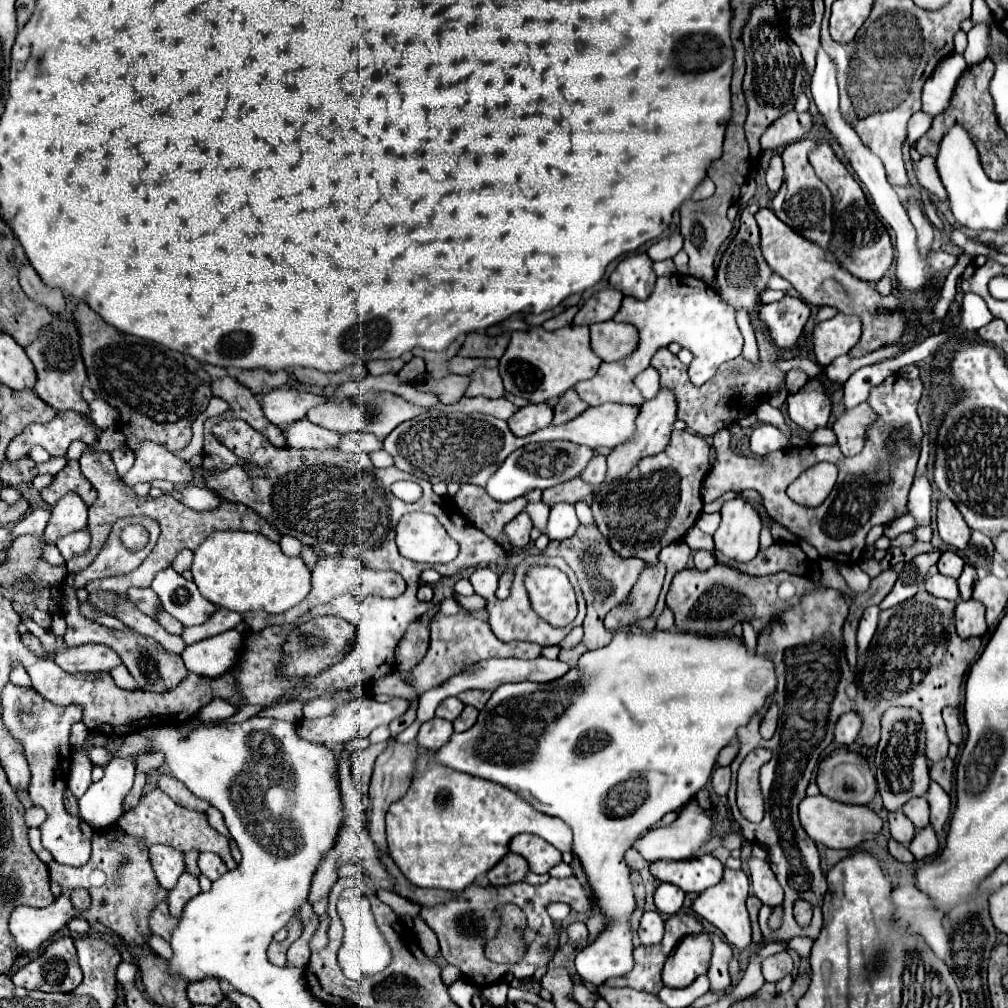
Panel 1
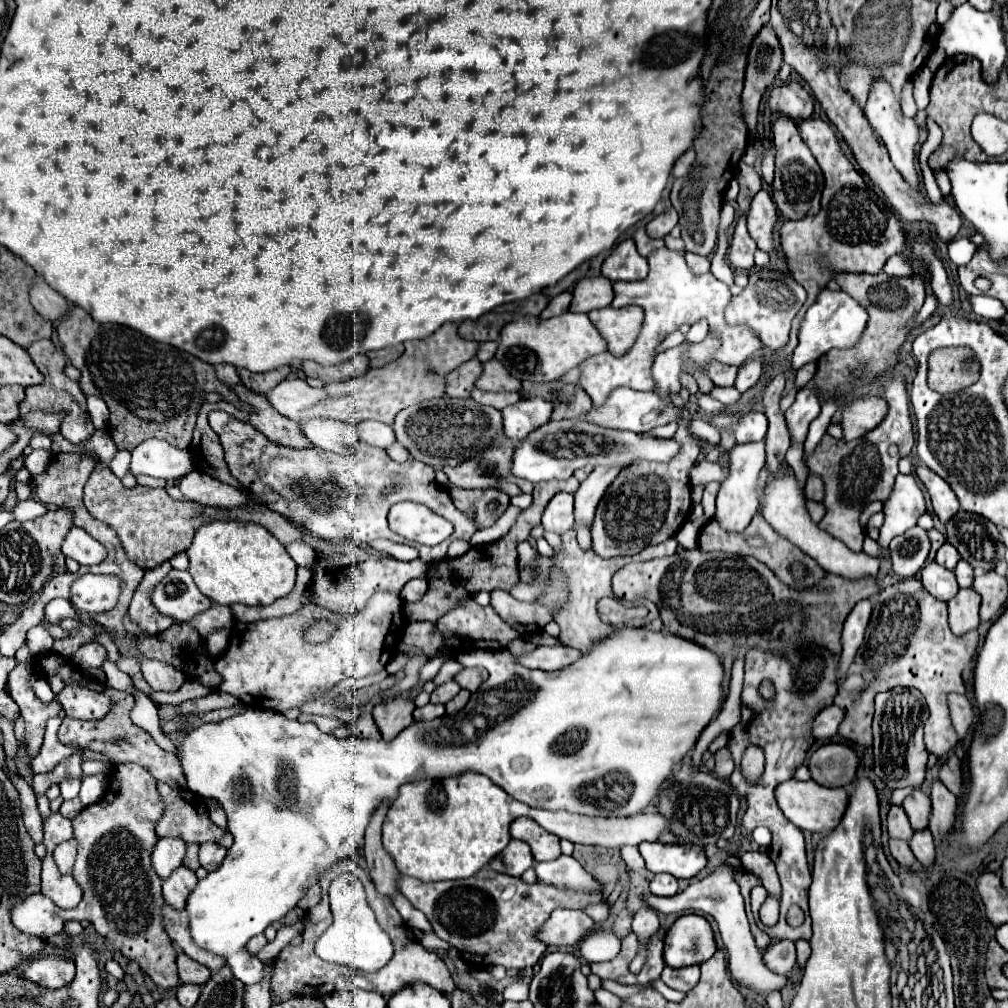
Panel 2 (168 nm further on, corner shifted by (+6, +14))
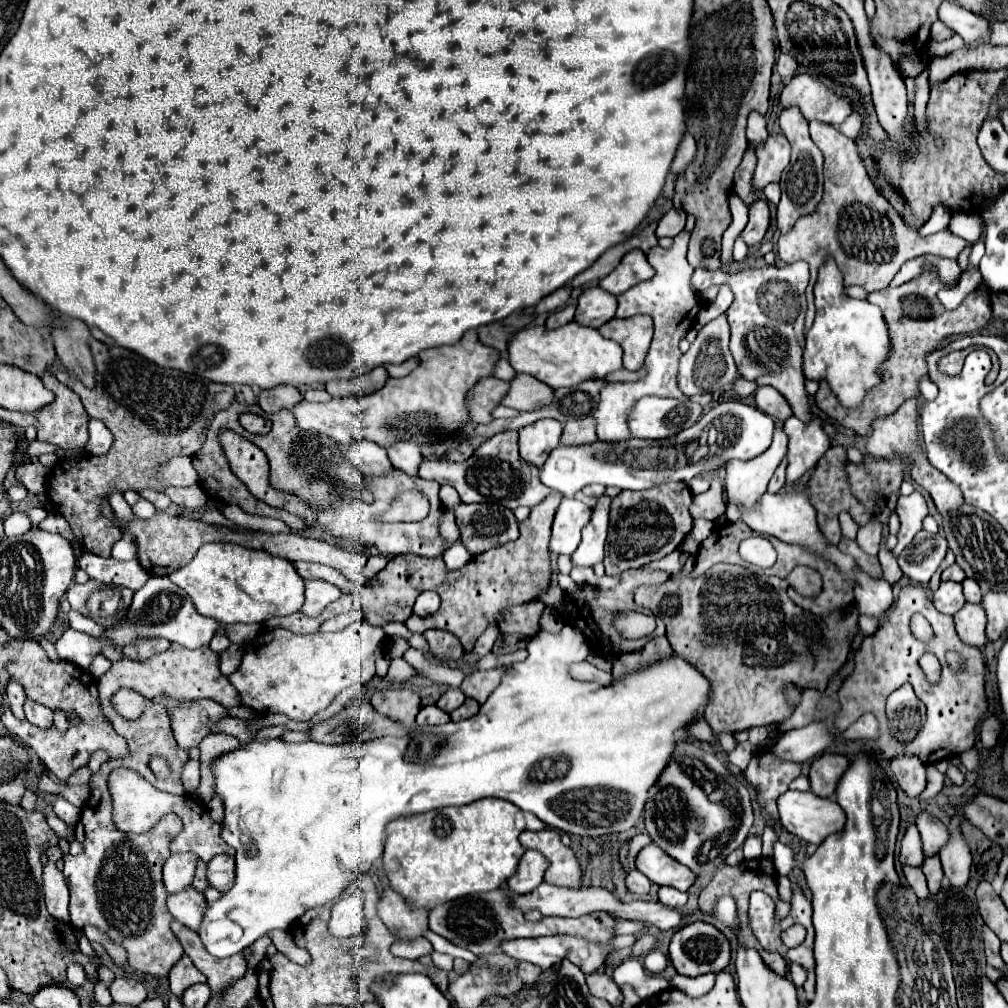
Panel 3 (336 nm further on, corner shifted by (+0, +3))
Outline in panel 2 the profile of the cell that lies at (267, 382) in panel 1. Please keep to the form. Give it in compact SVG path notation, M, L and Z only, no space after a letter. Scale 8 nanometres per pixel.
M284 365L284 367L274 369L274 371L268 371L268 373L250 373L248 369L240 369L238 373L240 373L242 383L244 383L250 391L266 395L270 389L274 389L274 385L282 383L282 381L288 377L290 367Z

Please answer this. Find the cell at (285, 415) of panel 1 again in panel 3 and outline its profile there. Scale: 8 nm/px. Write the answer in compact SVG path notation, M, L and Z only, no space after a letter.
M468 330L462 340L452 346L422 352L418 370L404 378L388 378L386 386L374 394L332 398L330 402L302 400L292 408L292 414L298 428L316 430L340 444L372 440L386 448L392 440L412 440L416 444L432 442L438 432L452 434L460 424L468 422L464 396L480 378L492 376L498 358L498 350L480 344L476 330Z

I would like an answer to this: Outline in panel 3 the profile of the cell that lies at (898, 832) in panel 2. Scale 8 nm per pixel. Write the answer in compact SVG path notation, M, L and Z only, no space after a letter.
M908 824L902 844L900 844L900 862L910 864L910 866L920 866L922 860L924 860L924 852L922 852L920 834L914 824Z

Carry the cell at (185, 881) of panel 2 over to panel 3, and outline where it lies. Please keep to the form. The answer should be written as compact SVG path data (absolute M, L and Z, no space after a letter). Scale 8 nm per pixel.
M188 886L182 892L168 896L168 910L174 916L174 920L182 922L192 930L198 930L206 906L208 902L204 894L198 892L194 886Z

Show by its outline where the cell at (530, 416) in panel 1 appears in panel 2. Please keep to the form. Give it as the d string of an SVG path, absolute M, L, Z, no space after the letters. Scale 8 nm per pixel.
M534 397L522 399L516 405L502 409L504 417L504 435L512 441L524 441L534 429L546 425L552 415L552 403Z

